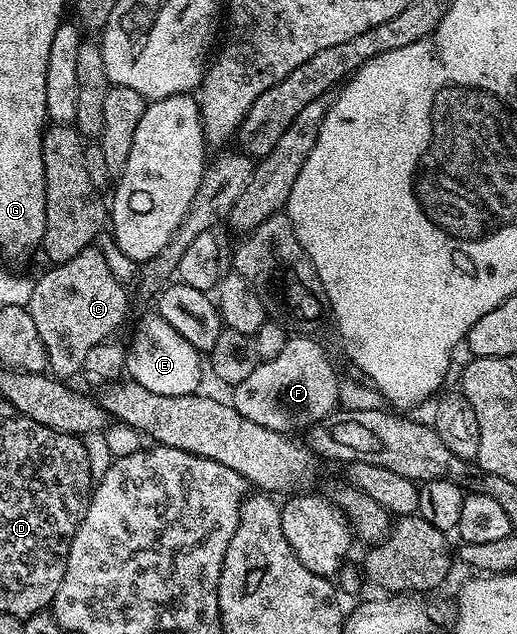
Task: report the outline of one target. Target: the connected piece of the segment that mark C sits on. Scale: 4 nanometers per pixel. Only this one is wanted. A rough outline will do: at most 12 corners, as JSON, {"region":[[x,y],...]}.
{"region":[[97,247],[34,280],[52,376],[80,374],[129,313]]}

